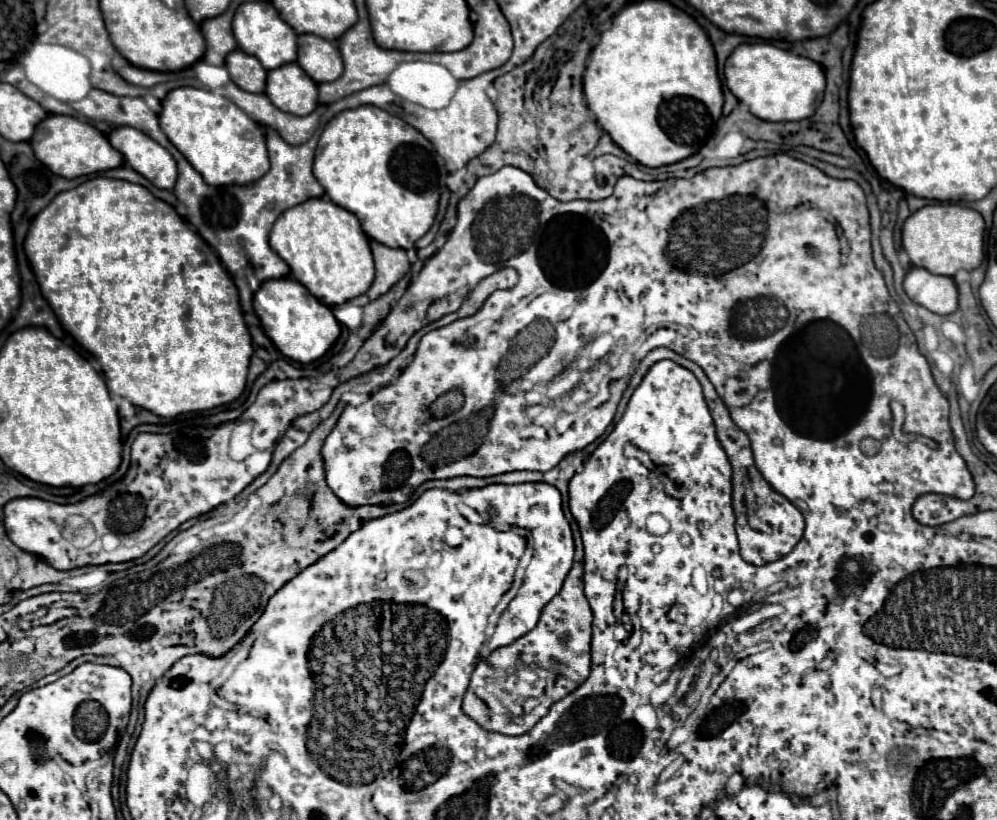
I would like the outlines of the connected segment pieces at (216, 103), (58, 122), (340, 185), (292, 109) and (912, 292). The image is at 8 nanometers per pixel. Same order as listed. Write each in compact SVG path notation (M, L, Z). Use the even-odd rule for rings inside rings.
M198 87L172 89L158 115L160 129L208 185L250 185L270 167L266 139L256 121L218 91Z
M50 113L46 119L42 119L36 125L36 131L34 131L30 143L32 143L34 155L52 173L66 177L66 179L76 179L82 175L114 169L114 167L120 167L124 161L120 151L116 151L102 133L98 133L90 123L86 123L78 117L70 117L70 115Z
M362 105L338 113L324 127L314 157L314 177L324 187L330 201L358 215L358 221L370 239L386 247L400 249L412 249L414 243L432 227L438 209L438 189L442 189L442 185L446 187L446 173L448 171L442 157L420 131L374 105ZM414 169L420 169L424 173L414 181L416 187L412 185Z
M286 63L268 71L264 93L280 111L292 115L308 115L318 103L318 85L312 83L296 63Z
M912 267L906 273L902 285L914 303L926 307L932 313L948 315L958 309L958 291L952 277L932 275L926 269Z

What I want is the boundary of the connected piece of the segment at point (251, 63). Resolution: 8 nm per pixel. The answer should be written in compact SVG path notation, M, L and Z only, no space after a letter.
M236 49L228 53L226 57L226 69L232 77L232 81L248 91L248 93L262 93L264 91L264 79L266 79L266 69L260 65L260 61L252 55L246 55L244 51Z

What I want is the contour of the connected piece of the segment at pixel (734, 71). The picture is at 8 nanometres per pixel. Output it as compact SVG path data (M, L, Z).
M742 43L724 65L724 79L734 97L762 121L800 121L810 117L824 93L822 67L806 57L768 43Z

